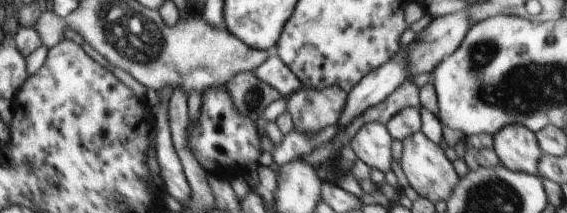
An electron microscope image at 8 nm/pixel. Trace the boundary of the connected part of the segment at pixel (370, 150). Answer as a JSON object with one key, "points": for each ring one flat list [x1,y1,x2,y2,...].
{"points":[[369,122,359,128,350,140,350,147,369,168,377,168,383,173,391,169,392,144,386,125,381,122]]}

